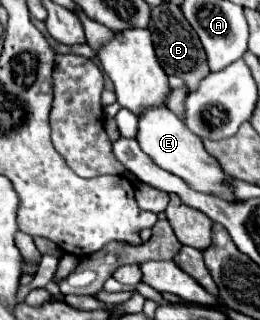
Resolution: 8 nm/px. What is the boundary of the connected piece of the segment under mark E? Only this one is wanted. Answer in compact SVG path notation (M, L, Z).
M150 106L150 108L142 108L142 112L138 114L138 132L136 132L136 140L142 148L142 152L146 152L162 170L180 176L186 184L190 184L190 188L198 190L198 192L206 192L206 194L218 194L224 200L232 200L232 190L230 186L224 184L224 180L228 178L220 168L218 162L204 150L202 140L198 140L198 136L194 136L186 124L168 108L164 106Z

